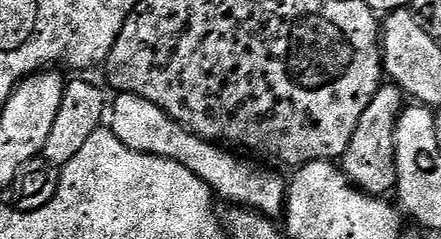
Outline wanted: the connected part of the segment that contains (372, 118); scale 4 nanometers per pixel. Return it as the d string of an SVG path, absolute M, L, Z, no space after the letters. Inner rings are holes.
M381 83L379 90L370 98L370 106L358 118L358 126L354 129L354 138L350 138L350 146L342 157L342 167L348 180L361 192L387 197L396 186L396 147L394 134L396 123L406 107L406 97L395 84Z

